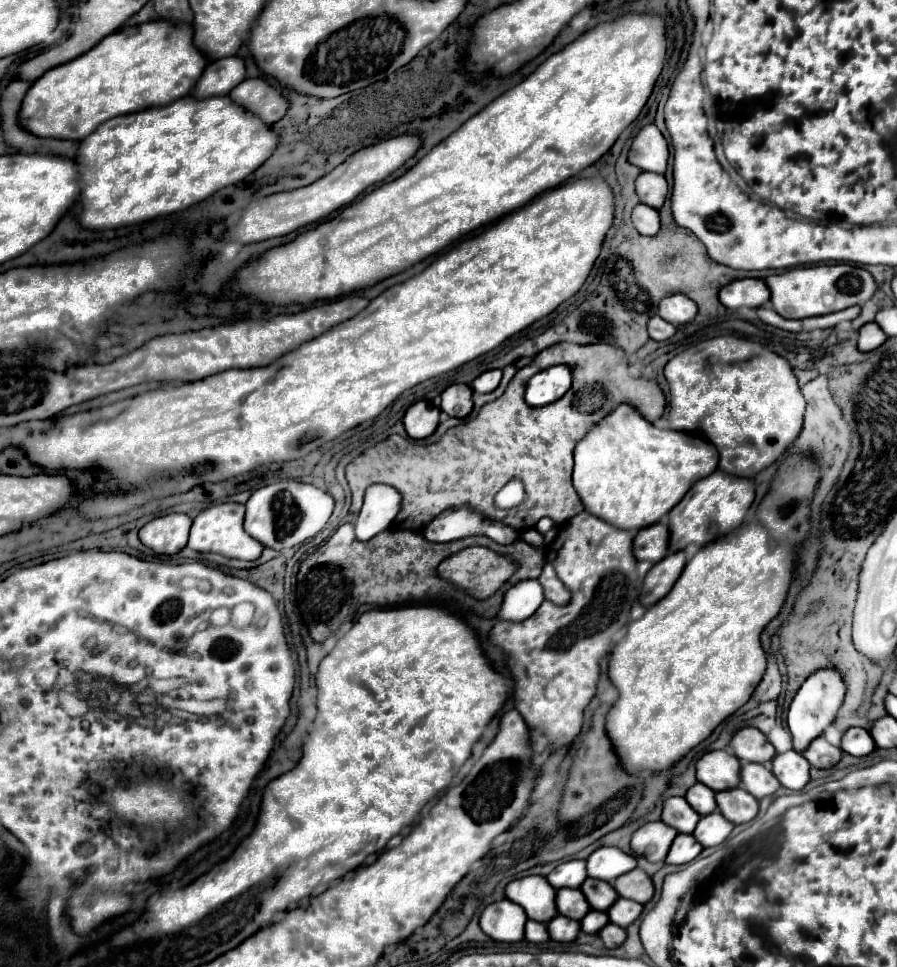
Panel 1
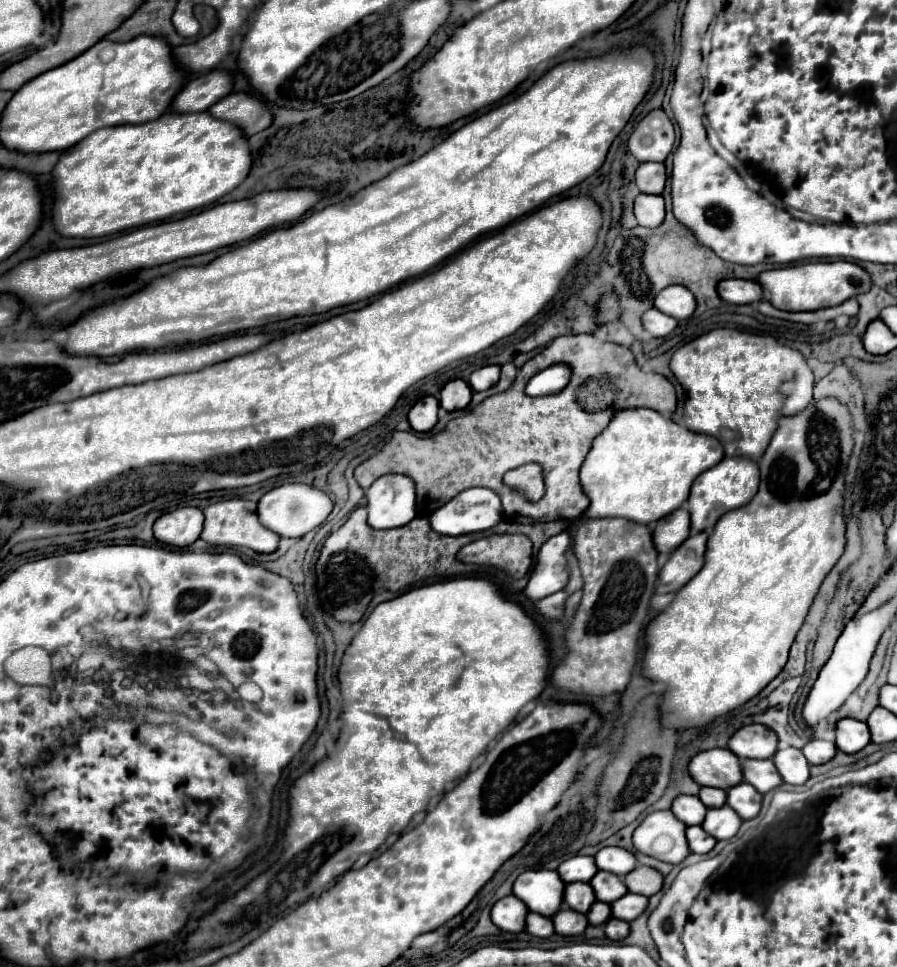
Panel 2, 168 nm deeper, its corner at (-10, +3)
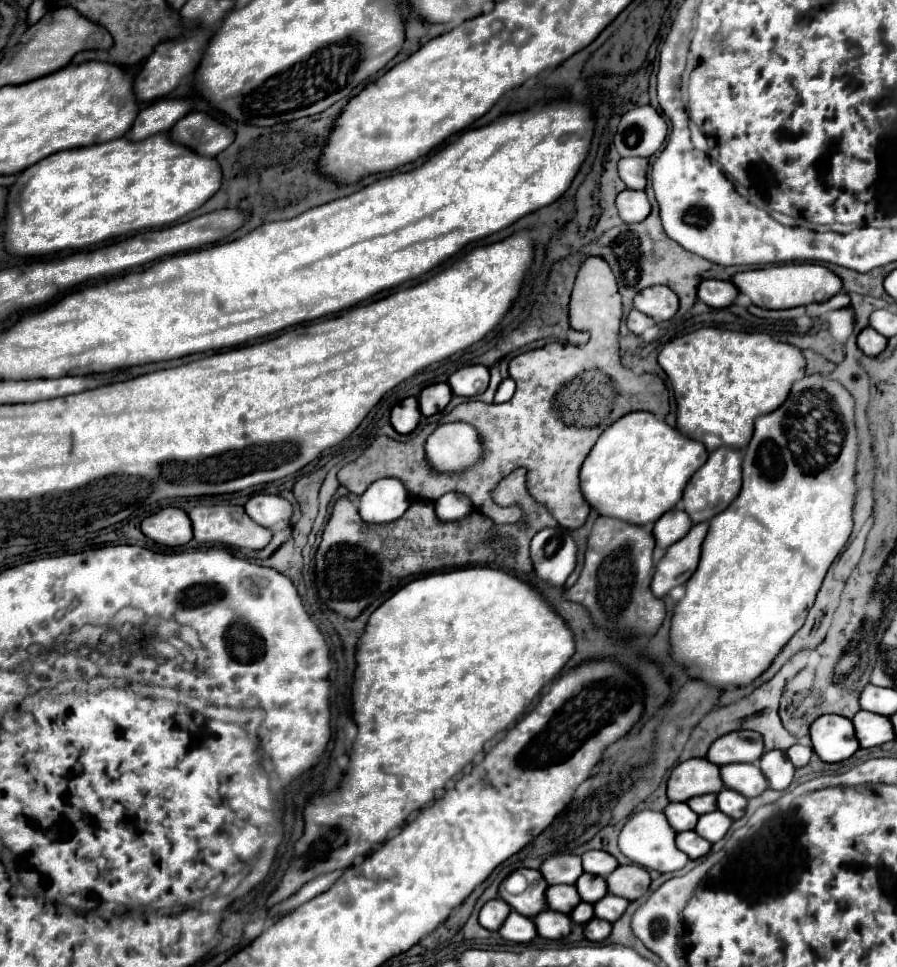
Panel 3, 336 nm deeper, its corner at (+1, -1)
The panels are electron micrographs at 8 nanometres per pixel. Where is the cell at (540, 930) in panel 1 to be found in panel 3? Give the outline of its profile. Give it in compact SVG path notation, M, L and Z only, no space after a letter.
M511 911L511 915L507 917L507 921L503 923L503 927L499 929L499 935L507 941L515 941L515 943L529 943L531 939L537 937L537 929L533 925L533 919L523 917L515 911Z

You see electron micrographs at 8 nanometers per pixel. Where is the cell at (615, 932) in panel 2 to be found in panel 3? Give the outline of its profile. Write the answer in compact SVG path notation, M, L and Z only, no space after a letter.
M593 919L585 925L585 937L589 941L605 941L611 935L611 923L603 919Z

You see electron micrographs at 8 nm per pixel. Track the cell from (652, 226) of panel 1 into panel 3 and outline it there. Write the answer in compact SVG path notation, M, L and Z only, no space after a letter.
M625 189L619 193L617 209L619 209L619 217L625 223L639 223L651 211L645 191L631 191L631 189Z

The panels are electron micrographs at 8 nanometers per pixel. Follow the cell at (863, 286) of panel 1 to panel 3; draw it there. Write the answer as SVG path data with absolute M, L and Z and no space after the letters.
M793 263L793 265L777 265L757 271L743 271L733 277L737 289L763 309L791 309L809 303L823 303L829 297L843 291L843 281L827 267L815 263Z

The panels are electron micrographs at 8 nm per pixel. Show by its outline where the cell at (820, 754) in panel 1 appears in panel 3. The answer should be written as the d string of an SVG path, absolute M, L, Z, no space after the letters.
M793 745L789 751L787 751L787 757L791 759L791 763L795 765L795 767L805 767L809 761L811 761L811 757L813 757L813 749L809 747L809 745Z

